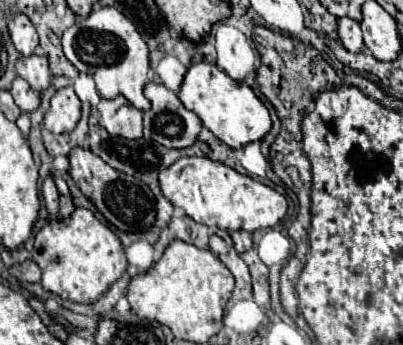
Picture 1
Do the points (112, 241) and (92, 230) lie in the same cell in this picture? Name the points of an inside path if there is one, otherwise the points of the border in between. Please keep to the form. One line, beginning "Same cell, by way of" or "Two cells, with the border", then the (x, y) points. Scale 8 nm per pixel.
Same cell, by way of (110, 238)

